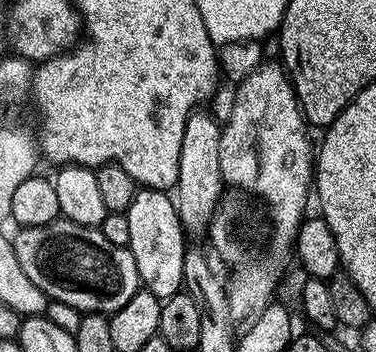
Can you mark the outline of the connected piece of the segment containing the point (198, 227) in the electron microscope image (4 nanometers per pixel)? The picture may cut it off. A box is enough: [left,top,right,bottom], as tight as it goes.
[176,112,224,235]

